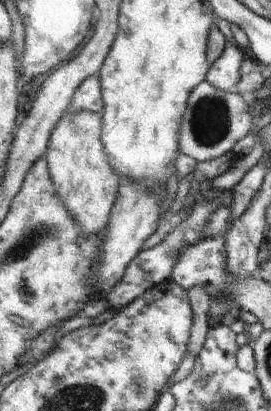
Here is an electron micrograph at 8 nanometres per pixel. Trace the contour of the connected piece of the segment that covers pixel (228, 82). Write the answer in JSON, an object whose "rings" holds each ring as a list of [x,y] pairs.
{"rings":[[[228,37],[225,50],[219,59],[210,65],[205,81],[221,92],[238,93],[243,58],[243,52],[233,39]]]}

